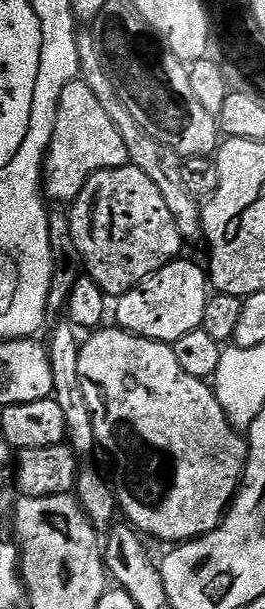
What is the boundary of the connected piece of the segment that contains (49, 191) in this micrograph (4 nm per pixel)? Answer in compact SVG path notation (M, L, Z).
M83 79L67 83L63 95L59 95L55 127L43 162L44 196L50 202L57 201L53 203L71 203L83 191L91 175L127 164L127 143L123 143L123 135L119 135L119 127L111 123L111 115L107 115L99 99L95 99L95 91L91 91Z

